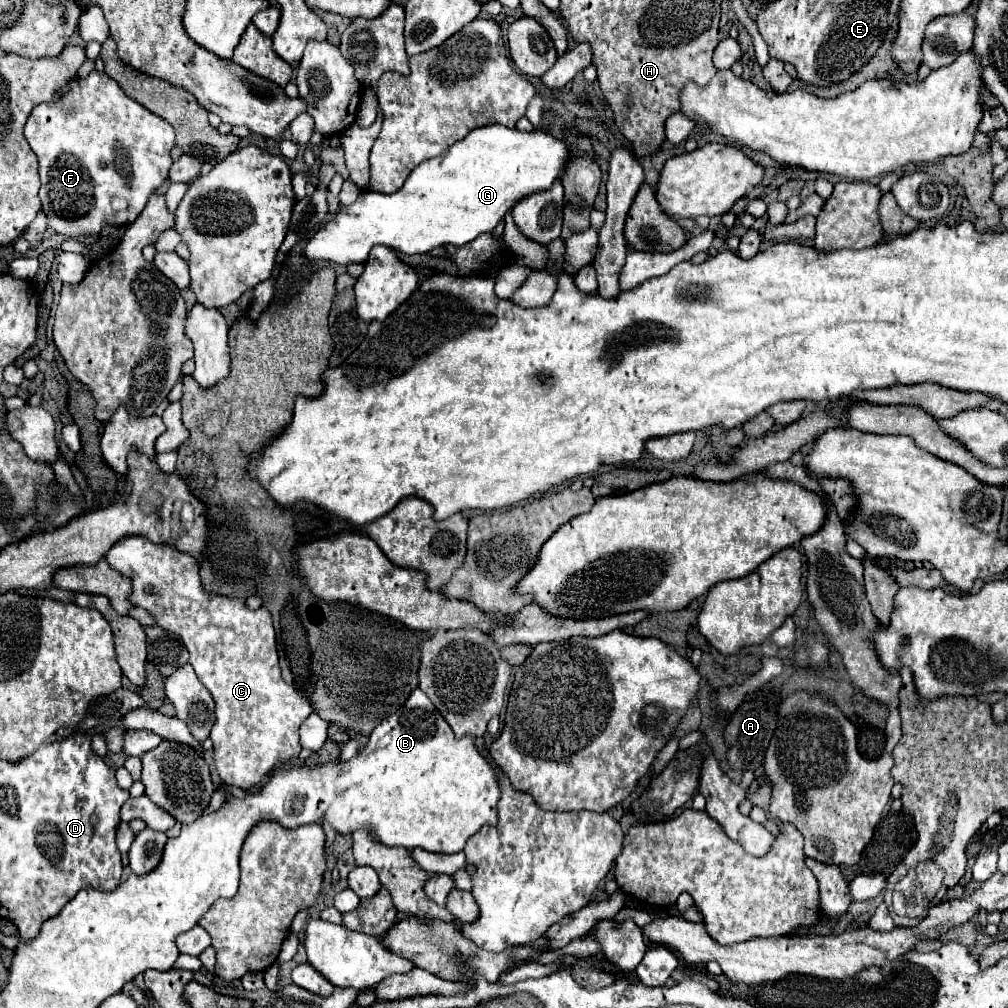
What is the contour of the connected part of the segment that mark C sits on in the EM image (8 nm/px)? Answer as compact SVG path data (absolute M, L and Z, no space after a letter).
M126 536L106 552L106 562L122 576L132 580L130 602L148 610L158 626L178 634L188 648L190 664L196 670L196 676L216 702L216 722L212 726L210 740L214 744L214 762L222 782L250 790L260 786L262 780L278 766L296 758L302 750L298 742L298 728L304 718L310 716L312 706L294 686L282 680L276 632L270 612L264 606L258 610L246 608L244 598L206 592L198 576L198 560L186 552L178 552L172 544L154 544L144 536Z

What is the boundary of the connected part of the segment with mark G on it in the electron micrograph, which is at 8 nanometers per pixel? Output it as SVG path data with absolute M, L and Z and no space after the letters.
M500 124L480 126L478 130L472 130L464 140L450 146L450 150L442 152L438 158L430 158L428 162L422 162L418 168L414 168L398 192L382 194L366 190L360 192L352 204L340 204L336 214L332 214L306 242L302 254L306 260L330 260L340 266L348 266L354 262L364 264L370 248L376 244L400 250L402 254L428 254L432 248L444 244L462 246L466 242L472 242L478 234L492 232L504 218L504 214L526 194L550 188L556 178L562 178L566 162L566 142L552 138L542 130L520 132L516 128L506 128Z

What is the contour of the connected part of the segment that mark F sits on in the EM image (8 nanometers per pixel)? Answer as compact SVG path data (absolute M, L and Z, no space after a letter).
M90 72L86 78L76 78L70 80L50 102L44 102L40 106L36 106L32 110L32 114L28 116L28 122L24 126L24 136L30 144L30 148L34 150L34 154L38 156L40 162L40 200L42 200L42 212L48 218L48 224L52 226L54 232L68 236L68 238L78 238L78 236L98 236L100 230L104 228L104 222L118 222L118 224L128 224L132 220L138 218L138 214L144 210L148 198L162 186L162 182L168 178L168 170L170 170L170 150L174 146L174 128L162 120L160 116L152 114L148 108L144 108L142 104L138 104L136 100L132 100L130 96L124 94L124 90L118 86L116 80L110 80L108 74L104 72Z

